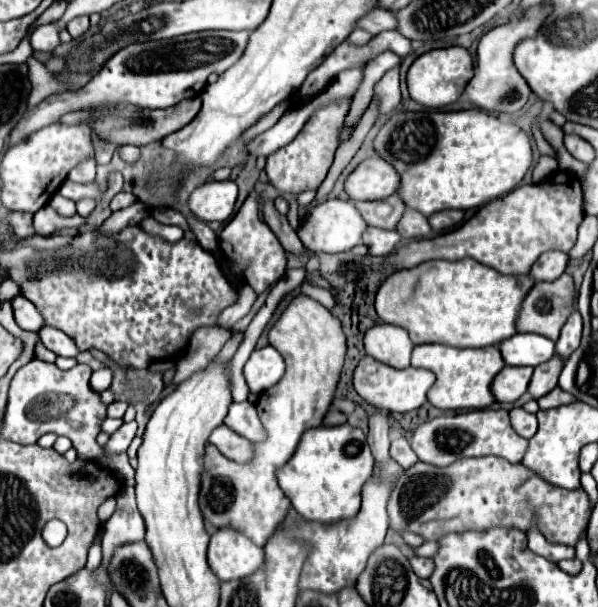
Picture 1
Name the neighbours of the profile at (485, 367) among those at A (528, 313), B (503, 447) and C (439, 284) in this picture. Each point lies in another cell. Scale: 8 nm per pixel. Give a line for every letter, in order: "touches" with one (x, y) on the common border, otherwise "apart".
A: apart
B: touches (468, 410)
C: touches (455, 347)

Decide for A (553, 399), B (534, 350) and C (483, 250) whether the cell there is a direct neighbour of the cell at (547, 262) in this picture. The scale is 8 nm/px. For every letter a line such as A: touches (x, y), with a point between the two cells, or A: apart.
A: apart
B: apart
C: touches (546, 251)

